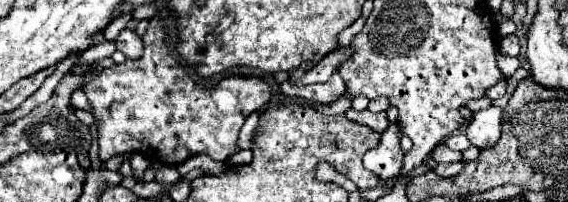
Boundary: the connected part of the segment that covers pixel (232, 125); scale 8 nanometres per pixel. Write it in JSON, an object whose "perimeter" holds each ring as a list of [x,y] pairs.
{"perimeter":[[[159,18],[149,20],[147,34],[143,36],[143,56],[141,58],[127,58],[123,64],[113,64],[111,68],[103,70],[89,82],[83,92],[87,94],[89,102],[95,108],[95,118],[99,124],[99,162],[107,162],[109,158],[117,156],[119,152],[141,152],[149,160],[167,164],[167,166],[179,166],[187,158],[195,154],[207,154],[213,160],[227,160],[233,152],[237,152],[237,136],[241,126],[245,124],[245,118],[259,110],[265,102],[271,98],[271,88],[263,78],[243,78],[243,76],[231,76],[223,78],[213,88],[205,88],[201,84],[195,84],[187,68],[183,68],[171,54],[165,44],[165,28]]]}

